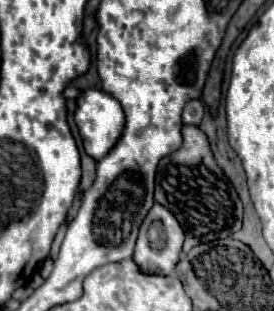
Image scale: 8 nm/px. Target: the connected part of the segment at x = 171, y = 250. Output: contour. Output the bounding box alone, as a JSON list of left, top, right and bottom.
[133,203,183,273]

